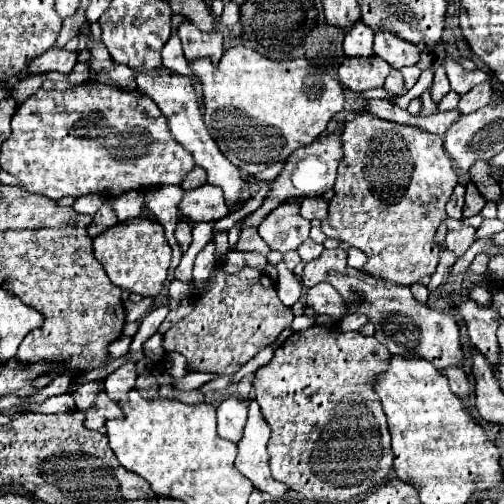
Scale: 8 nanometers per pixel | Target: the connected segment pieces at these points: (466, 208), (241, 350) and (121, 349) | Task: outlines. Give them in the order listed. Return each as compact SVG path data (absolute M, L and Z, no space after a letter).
M475 183L467 185L467 193L465 193L465 205L463 205L463 217L473 217L479 215L479 211L485 207L485 199L483 195L479 195Z
M215 265L207 291L201 293L199 297L195 297L195 301L193 301L193 311L175 325L177 329L169 329L163 335L163 349L181 353L187 359L189 371L233 375L249 359L253 359L263 347L271 345L283 329L291 327L291 321L293 321L291 309L279 301L275 283L265 273L259 273L253 269L241 269L239 273L227 275L221 271L221 265Z
M121 335L121 337L119 337L119 341L111 343L107 363L109 363L109 361L115 361L117 357L123 357L123 355L129 351L129 345L131 345L131 337L125 337L125 335Z

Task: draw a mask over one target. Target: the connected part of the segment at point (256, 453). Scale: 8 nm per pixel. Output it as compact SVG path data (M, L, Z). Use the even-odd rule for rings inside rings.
M257 401L249 403L249 419L245 425L245 435L239 441L239 455L235 459L235 467L241 475L245 475L255 489L261 493L269 493L271 497L283 497L289 487L271 477L269 457L267 457L267 441L271 429L263 419Z

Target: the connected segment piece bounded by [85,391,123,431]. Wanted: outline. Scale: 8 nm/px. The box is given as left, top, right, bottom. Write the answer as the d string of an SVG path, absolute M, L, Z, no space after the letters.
M101 391L97 395L95 405L89 411L85 411L85 415L87 415L87 419L85 419L87 429L91 429L91 431L101 431L109 419L123 419L121 407L117 403L113 403L105 391Z

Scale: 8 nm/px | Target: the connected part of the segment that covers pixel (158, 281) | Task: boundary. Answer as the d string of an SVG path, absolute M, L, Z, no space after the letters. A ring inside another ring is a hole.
M149 217L117 223L99 237L93 239L95 259L103 265L109 281L123 291L137 293L141 297L157 297L167 281L167 269L171 265L171 247L165 239L161 223Z

